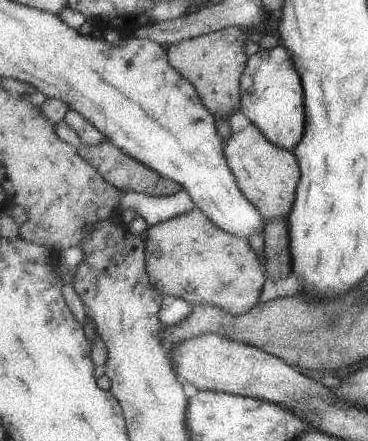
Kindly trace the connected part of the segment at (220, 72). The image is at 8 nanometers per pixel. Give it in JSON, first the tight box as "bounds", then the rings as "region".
{"bounds":[168,26,249,119],"region":[[[238,26],[219,29],[207,34],[180,41],[168,48],[169,60],[194,87],[197,87],[206,107],[216,119],[229,119],[240,109],[240,88],[249,57],[245,53],[249,32]]]}

